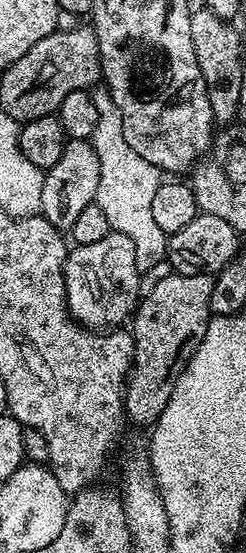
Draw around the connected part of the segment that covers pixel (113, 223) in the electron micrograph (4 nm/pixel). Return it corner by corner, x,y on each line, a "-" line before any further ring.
97,87
91,94
95,101
96,113
99,115
91,136
92,145
100,161
99,189
96,190
95,202
106,214
110,228
131,238
135,245
137,270
148,273
166,258
168,236
152,216
152,198
155,197
155,191
162,182
163,175
149,161
144,161
128,144
123,134
122,114
119,113
118,106
108,90

